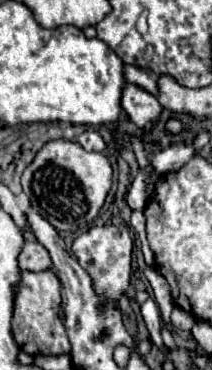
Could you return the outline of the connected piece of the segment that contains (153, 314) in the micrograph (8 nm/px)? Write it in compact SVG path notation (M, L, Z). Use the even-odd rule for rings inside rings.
M149 298L145 304L141 304L141 314L143 314L143 320L145 320L145 324L147 324L147 328L149 328L149 334L151 334L151 340L153 340L153 344L163 352L163 354L167 354L169 352L169 348L163 344L163 340L161 340L161 326L159 326L159 306L155 304L155 300L153 298Z

